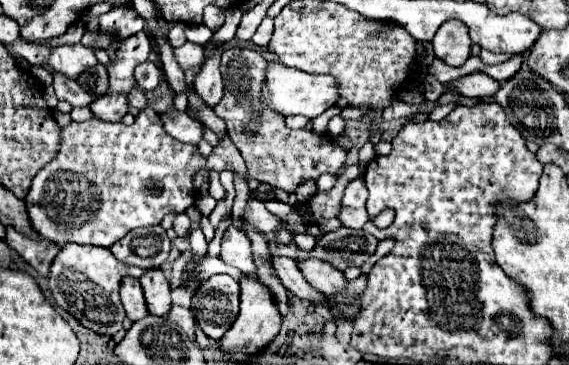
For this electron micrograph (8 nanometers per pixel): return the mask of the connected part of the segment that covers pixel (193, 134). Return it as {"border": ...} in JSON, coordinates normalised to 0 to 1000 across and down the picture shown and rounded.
{"border":[[[292,301],[278,318],[292,367],[299,367],[306,384],[334,389],[334,395],[348,395],[355,384],[355,340],[334,323],[330,312],[313,301]]]}

